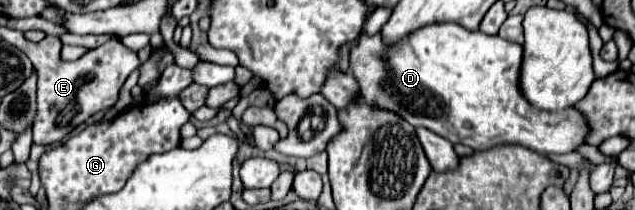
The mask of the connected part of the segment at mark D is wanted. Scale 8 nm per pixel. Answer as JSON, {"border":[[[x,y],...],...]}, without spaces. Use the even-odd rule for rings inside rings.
{"border":[[[445,22],[445,24],[431,24],[431,26],[425,26],[413,34],[409,34],[405,40],[401,40],[397,46],[393,48],[387,48],[383,42],[381,42],[381,36],[361,36],[361,42],[351,50],[351,70],[353,70],[353,76],[357,78],[359,86],[361,86],[361,94],[365,96],[365,100],[369,100],[369,104],[381,104],[381,108],[387,108],[387,110],[393,110],[397,112],[399,116],[403,116],[407,122],[411,122],[413,126],[423,126],[443,138],[447,138],[451,144],[465,144],[473,150],[489,150],[489,148],[497,148],[501,144],[519,144],[519,146],[525,146],[533,152],[539,152],[539,154],[569,154],[569,152],[575,152],[579,146],[583,146],[587,142],[587,136],[591,134],[591,130],[587,128],[589,122],[585,120],[585,114],[579,112],[575,106],[569,106],[565,110],[559,110],[559,112],[547,112],[547,110],[537,110],[533,108],[523,92],[521,92],[521,84],[519,84],[519,70],[521,70],[521,60],[523,60],[523,46],[521,44],[515,44],[515,42],[509,42],[509,40],[503,40],[499,36],[485,36],[483,32],[475,30],[465,30],[463,26],[459,24],[453,24],[453,22]]]}

